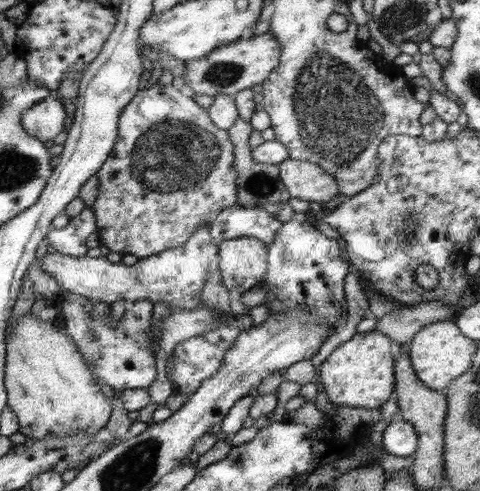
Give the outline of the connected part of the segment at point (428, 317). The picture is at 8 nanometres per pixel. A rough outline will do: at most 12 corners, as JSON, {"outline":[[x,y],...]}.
{"outline":[[424,302],[378,319],[374,332],[407,346],[428,324],[453,321],[455,306]]}

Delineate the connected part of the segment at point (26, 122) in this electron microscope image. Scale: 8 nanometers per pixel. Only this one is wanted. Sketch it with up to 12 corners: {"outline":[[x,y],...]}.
{"outline":[[52,93],[24,109],[20,124],[42,142],[67,129],[67,112]]}

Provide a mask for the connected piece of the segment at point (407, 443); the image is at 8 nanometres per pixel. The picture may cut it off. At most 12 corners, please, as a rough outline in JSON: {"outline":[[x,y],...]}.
{"outline":[[401,417],[384,430],[382,442],[390,455],[412,454],[416,430]]}

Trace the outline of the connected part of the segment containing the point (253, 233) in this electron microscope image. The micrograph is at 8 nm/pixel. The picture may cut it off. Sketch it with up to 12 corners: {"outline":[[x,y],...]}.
{"outline":[[237,203],[209,231],[217,244],[254,237],[274,242],[281,220],[261,206]]}

